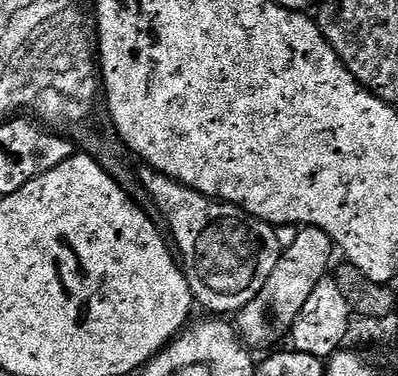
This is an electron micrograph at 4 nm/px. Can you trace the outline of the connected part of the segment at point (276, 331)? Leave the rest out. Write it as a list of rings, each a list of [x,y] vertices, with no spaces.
[[[310,225],[298,228],[293,242],[286,244],[281,251],[279,263],[275,263],[275,271],[271,271],[271,279],[263,283],[263,291],[251,299],[235,315],[236,324],[243,334],[243,340],[250,350],[265,349],[269,351],[281,336],[288,334],[293,328],[295,319],[299,319],[299,311],[303,311],[307,298],[314,293],[315,287],[326,280],[325,273],[334,264],[335,246],[327,231],[319,231],[319,227]]]

